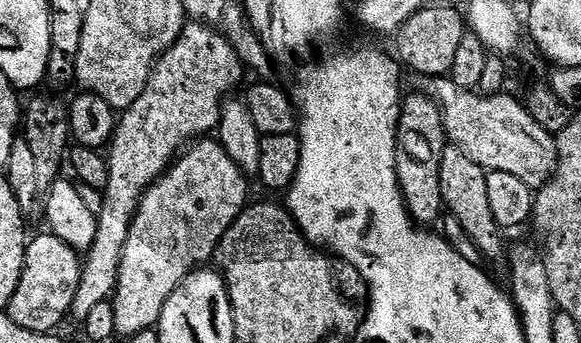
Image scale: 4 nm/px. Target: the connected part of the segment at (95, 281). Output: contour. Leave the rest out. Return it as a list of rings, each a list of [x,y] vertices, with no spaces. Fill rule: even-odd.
[[[199,20],[184,25],[182,36],[155,63],[151,78],[145,84],[141,96],[137,96],[137,100],[133,100],[133,104],[127,110],[122,111],[118,119],[109,143],[111,155],[107,154],[105,158],[108,182],[103,194],[107,194],[103,198],[103,211],[101,209],[98,211],[97,233],[86,251],[88,252],[87,262],[85,258],[79,272],[79,287],[75,290],[75,299],[69,311],[70,317],[72,319],[75,317],[79,324],[86,323],[93,304],[108,301],[114,295],[115,287],[119,285],[119,265],[123,255],[123,245],[131,231],[131,222],[136,212],[139,211],[139,201],[143,198],[144,192],[171,167],[172,162],[184,147],[210,135],[207,133],[210,130],[212,133],[218,127],[225,99],[245,74],[245,67],[239,61],[234,48],[218,29],[210,30],[210,28],[212,28],[210,25]]]

